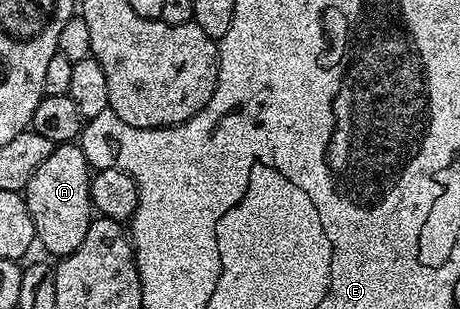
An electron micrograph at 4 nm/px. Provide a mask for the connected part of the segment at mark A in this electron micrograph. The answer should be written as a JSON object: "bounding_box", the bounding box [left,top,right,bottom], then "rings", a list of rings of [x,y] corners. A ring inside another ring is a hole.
{"bounding_box":[24,143,92,259],"rings":[[[67,143],[56,145],[52,155],[36,167],[36,175],[28,179],[24,196],[28,203],[28,211],[32,215],[36,241],[43,245],[54,259],[68,256],[80,243],[84,243],[84,235],[88,235],[88,227],[92,220],[90,204],[90,179],[92,167],[86,161],[81,144]]]}

